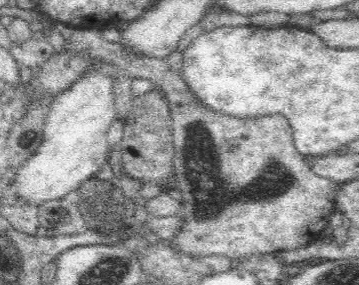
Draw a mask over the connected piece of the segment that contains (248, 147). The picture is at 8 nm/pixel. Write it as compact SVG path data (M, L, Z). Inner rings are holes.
M95 25L95 27L77 27L75 29L75 35L71 35L67 41L65 41L65 51L67 53L73 53L73 55L85 55L85 57L93 57L95 61L105 61L109 65L115 65L115 73L123 73L125 77L129 79L149 79L153 81L153 85L163 93L163 97L169 101L169 109L171 109L171 119L173 119L173 185L179 189L181 193L181 207L179 207L179 219L181 219L181 225L179 225L179 231L173 235L173 239L169 239L175 247L177 247L177 253L185 253L185 255L191 255L191 259L203 259L203 257L211 257L211 255L223 255L231 261L241 261L241 259L247 259L247 257L253 257L253 255L275 255L279 251L289 251L289 249L297 249L297 247L305 247L313 241L319 241L321 233L325 231L325 227L329 227L329 217L335 213L337 209L337 193L339 193L339 185L333 181L333 179L325 179L325 177L319 177L315 175L311 169L309 169L309 163L305 157L301 157L301 153L297 153L297 149L293 147L293 139L291 139L291 129L289 129L289 123L285 117L279 117L279 115L271 115L271 117L259 117L259 119L249 119L249 121L241 121L241 119L233 119L229 115L223 115L223 113L217 113L205 105L199 103L199 99L189 91L181 71L173 71L169 65L167 65L167 59L155 59L155 57L143 57L143 55L131 55L127 51L121 49L119 43L109 43L107 39L101 37L101 27Z

